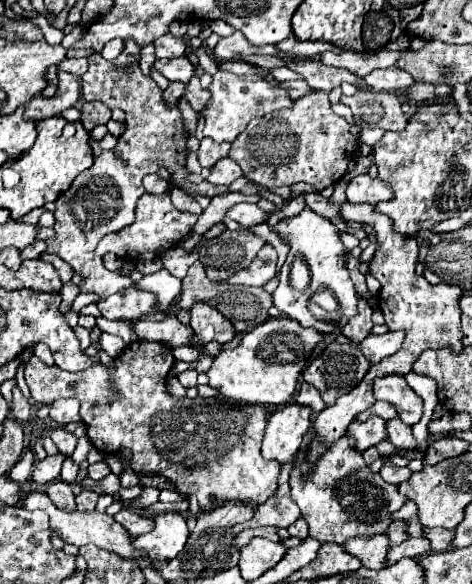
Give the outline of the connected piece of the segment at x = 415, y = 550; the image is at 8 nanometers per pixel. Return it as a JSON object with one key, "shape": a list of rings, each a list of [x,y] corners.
{"shape":[[[409,537],[409,539],[407,539],[407,541],[403,541],[401,545],[391,547],[391,549],[389,549],[387,559],[389,559],[389,565],[393,565],[393,563],[397,563],[397,561],[399,561],[399,559],[403,559],[403,557],[419,559],[419,557],[427,555],[429,551],[431,551],[429,539],[425,539],[425,537],[421,537],[421,539],[413,539],[413,537]]]}

